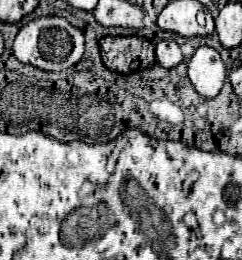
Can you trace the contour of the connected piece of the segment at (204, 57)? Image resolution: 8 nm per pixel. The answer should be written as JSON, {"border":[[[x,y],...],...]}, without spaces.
{"border":[[[210,46],[196,48],[194,56],[188,62],[188,76],[198,94],[204,98],[214,98],[226,78],[226,68],[218,50]]]}

